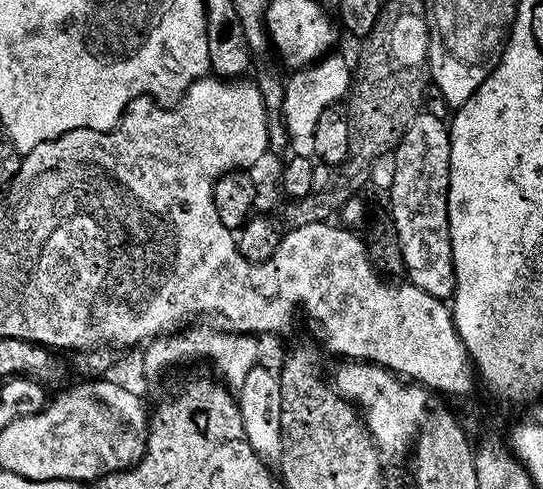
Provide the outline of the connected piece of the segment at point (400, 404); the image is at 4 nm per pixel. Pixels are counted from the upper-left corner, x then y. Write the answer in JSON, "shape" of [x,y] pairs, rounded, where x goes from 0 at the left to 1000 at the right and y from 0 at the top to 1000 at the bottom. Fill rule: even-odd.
{"shape":[[[639,734],[624,755],[622,793],[665,838],[669,865],[707,928],[742,926],[759,916],[779,855],[788,843],[788,798],[772,783],[751,783],[718,755],[659,734]]]}

